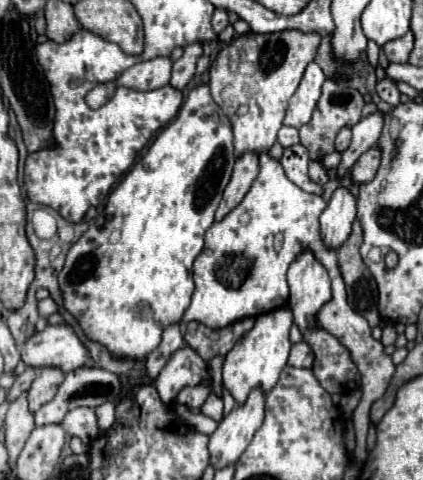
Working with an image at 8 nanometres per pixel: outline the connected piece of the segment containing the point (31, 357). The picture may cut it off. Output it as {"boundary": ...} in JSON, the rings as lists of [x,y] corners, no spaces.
{"boundary":[[[66,323],[48,325],[44,331],[34,333],[22,345],[20,353],[28,367],[60,367],[66,373],[90,361],[88,347]]]}

